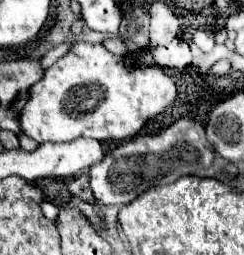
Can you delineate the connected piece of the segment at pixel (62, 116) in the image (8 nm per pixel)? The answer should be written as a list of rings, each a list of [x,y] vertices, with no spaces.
[[[75,43],[65,57],[61,57],[45,71],[45,77],[35,83],[35,87],[31,87],[29,95],[29,103],[19,117],[23,133],[33,137],[37,143],[61,143],[79,137],[95,137],[99,141],[125,141],[135,137],[151,117],[163,113],[175,101],[177,89],[173,79],[167,77],[161,69],[130,69],[126,67],[123,57],[109,53],[103,45]]]

